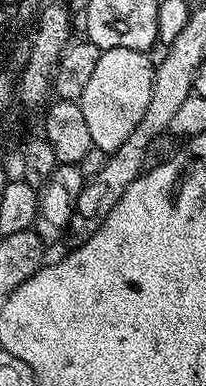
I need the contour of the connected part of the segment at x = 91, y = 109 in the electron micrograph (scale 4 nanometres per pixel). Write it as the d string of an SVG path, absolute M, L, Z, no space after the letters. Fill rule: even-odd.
M113 47L103 50L101 59L97 59L97 68L89 78L89 84L79 100L81 111L85 111L85 120L89 126L89 135L93 135L96 149L112 153L133 135L133 127L141 123L145 107L149 107L149 95L153 91L155 68L148 54L133 51L129 47Z

